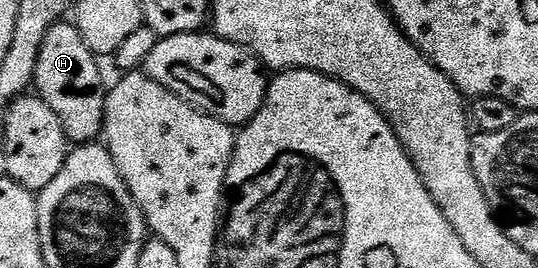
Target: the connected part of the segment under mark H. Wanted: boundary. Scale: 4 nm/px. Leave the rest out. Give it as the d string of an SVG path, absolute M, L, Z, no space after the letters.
M70 22L53 24L40 46L33 87L42 101L60 118L64 134L71 145L89 144L102 136L107 85L102 85L99 57L88 50L77 27Z

